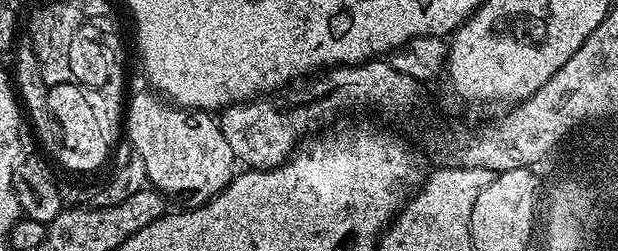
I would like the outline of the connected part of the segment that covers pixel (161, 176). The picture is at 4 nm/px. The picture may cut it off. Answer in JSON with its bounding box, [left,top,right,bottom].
[126,89,237,209]

